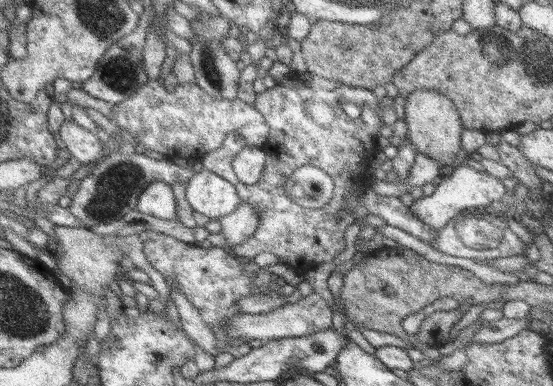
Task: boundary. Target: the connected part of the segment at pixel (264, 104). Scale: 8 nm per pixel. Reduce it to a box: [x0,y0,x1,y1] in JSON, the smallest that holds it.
[198,72,393,276]

